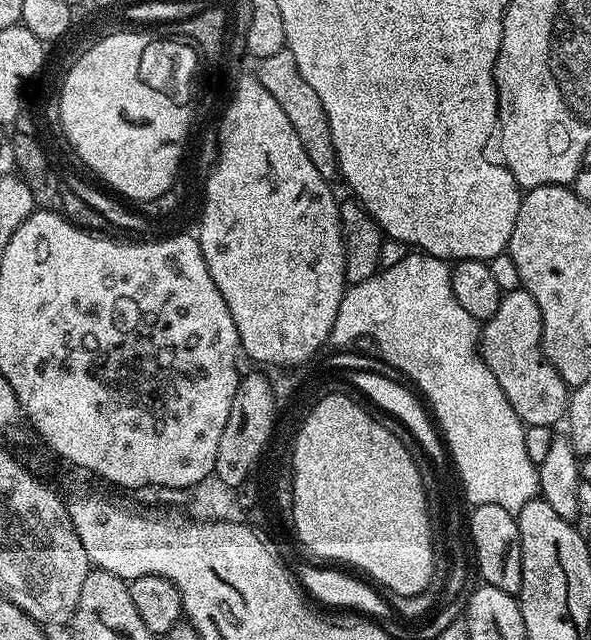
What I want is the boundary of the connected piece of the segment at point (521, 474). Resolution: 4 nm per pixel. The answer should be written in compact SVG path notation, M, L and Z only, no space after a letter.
M408 253L403 261L376 271L369 281L350 284L337 309L330 342L339 346L336 348L347 349L358 344L363 335L370 337L377 351L379 347L383 362L396 367L408 380L412 379L418 394L425 397L471 505L501 505L501 509L517 513L539 495L539 469L529 461L529 452L525 450L527 427L517 417L513 405L509 405L505 393L501 393L497 377L493 377L482 357L480 320L469 317L457 297L453 297L451 267L444 260Z

